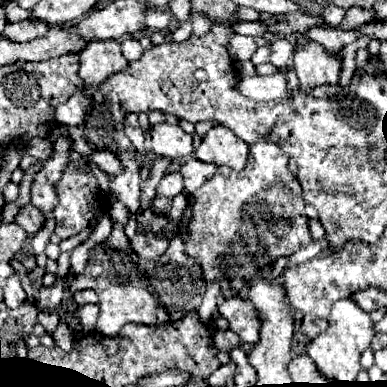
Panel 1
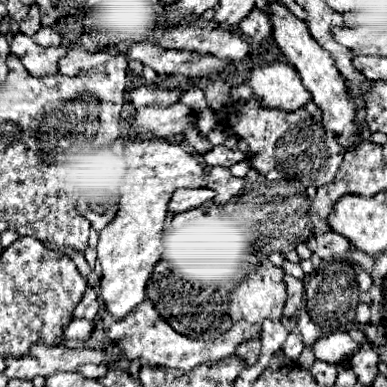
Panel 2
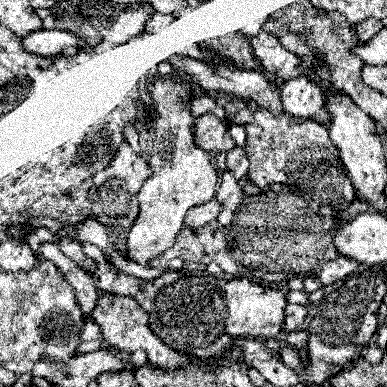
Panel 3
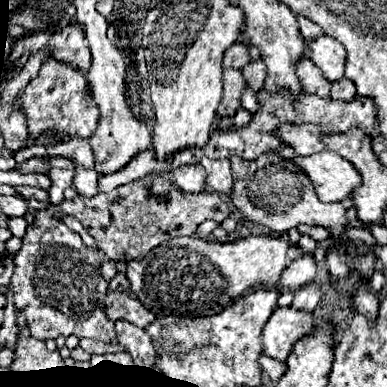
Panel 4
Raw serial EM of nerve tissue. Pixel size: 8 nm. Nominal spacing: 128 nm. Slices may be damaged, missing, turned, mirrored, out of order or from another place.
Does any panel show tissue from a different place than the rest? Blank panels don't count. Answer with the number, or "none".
none

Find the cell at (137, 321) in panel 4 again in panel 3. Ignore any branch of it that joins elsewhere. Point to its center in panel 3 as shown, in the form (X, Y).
(76, 374)

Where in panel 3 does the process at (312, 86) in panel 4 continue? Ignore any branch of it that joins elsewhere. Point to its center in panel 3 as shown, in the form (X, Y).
(247, 84)

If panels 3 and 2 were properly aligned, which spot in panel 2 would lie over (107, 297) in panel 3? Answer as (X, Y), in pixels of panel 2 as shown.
(104, 288)

